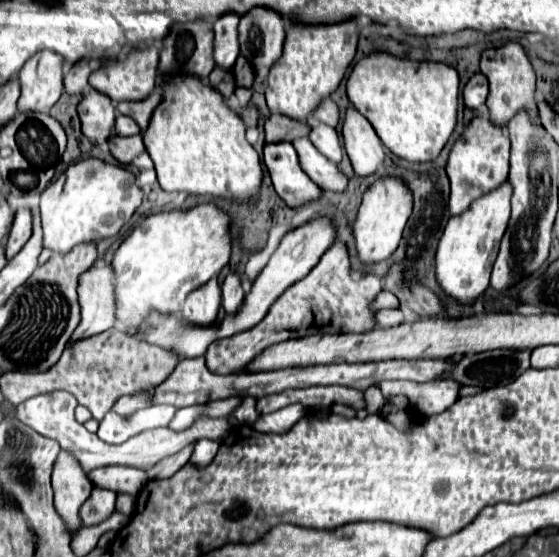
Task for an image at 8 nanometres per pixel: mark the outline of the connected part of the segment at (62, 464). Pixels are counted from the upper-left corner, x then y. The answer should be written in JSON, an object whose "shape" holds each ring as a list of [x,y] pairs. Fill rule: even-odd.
{"shape":[[[62,451],[60,459],[56,461],[56,471],[52,471],[52,487],[54,507],[64,521],[66,531],[70,537],[74,537],[76,531],[84,525],[80,519],[80,507],[90,497],[94,485],[86,479],[86,473],[72,459],[72,455],[66,455],[66,451]]]}

